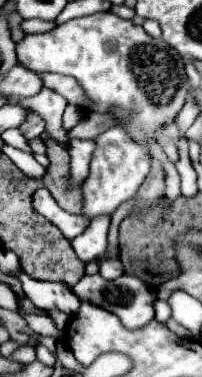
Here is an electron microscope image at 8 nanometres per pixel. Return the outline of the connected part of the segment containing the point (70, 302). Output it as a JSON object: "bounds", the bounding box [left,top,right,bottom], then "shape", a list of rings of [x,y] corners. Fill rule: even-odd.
{"bounds":[18,271,80,314],"shape":[[[23,271],[19,273],[18,278],[24,278],[24,280],[20,280],[24,294],[36,294],[34,298],[30,298],[30,302],[36,308],[42,308],[42,310],[56,308],[66,314],[76,314],[80,300],[70,290],[68,284],[64,284],[64,282],[38,282],[38,280],[28,278],[28,275]]]}

